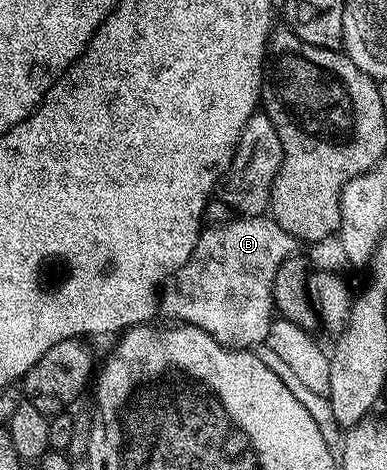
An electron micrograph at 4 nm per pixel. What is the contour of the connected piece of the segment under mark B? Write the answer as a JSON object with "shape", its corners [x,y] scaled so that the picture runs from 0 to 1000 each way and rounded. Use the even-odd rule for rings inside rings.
{"shape":[[[612,460],[599,470],[587,472],[579,481],[540,481],[522,487],[514,511],[504,519],[504,528],[494,536],[494,545],[483,553],[483,562],[473,562],[457,572],[444,587],[424,602],[421,615],[411,626],[411,660],[419,670],[429,668],[429,679],[444,681],[457,689],[481,694],[512,694],[519,702],[535,704],[548,719],[566,723],[579,736],[594,740],[664,740],[687,726],[693,702],[700,698],[711,679],[711,657],[705,647],[705,598],[724,564],[736,553],[762,540],[773,517],[757,500],[744,498],[731,485],[721,485],[721,477],[700,460]]]}

